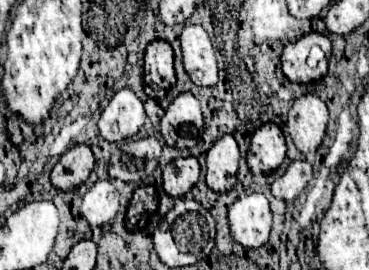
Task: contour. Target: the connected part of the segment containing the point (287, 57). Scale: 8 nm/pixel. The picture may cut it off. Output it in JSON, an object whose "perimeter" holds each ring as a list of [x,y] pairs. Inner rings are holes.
{"perimeter":[[[308,34],[302,36],[300,40],[288,44],[282,52],[282,72],[286,74],[286,78],[290,82],[298,82],[298,84],[310,84],[310,82],[318,82],[326,70],[324,68],[310,68],[306,64],[308,52],[312,46],[320,46],[326,52],[326,58],[330,56],[330,40],[324,34]]]}

